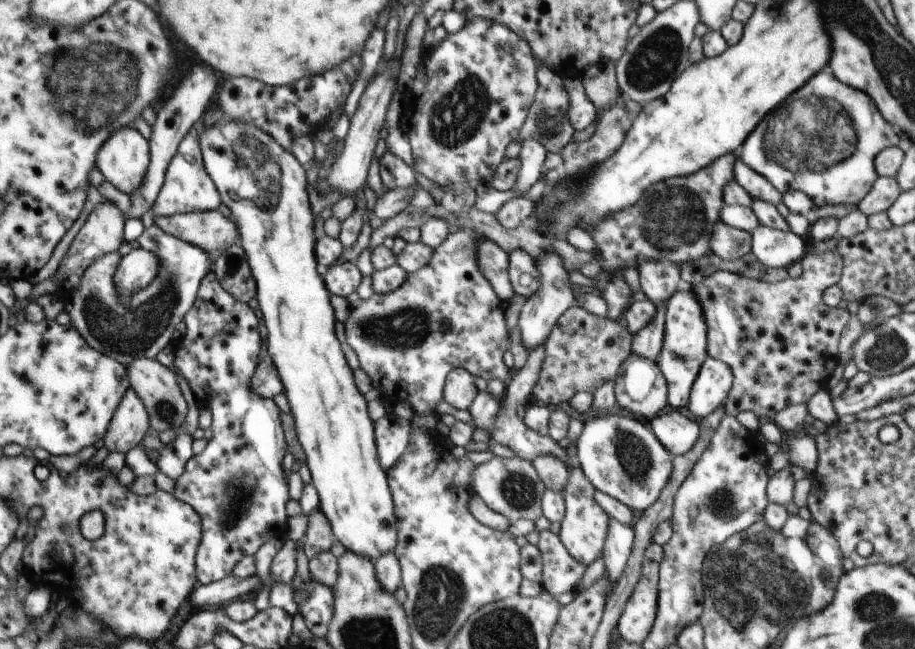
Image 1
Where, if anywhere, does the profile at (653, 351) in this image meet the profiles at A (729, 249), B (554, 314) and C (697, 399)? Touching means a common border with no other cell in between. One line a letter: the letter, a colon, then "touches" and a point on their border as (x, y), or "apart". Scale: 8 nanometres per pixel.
A: apart
B: apart
C: apart

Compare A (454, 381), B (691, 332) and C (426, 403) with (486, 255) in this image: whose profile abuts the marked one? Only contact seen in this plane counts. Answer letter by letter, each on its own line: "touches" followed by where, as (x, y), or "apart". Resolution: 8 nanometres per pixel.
A: apart
B: apart
C: touches (483, 274)

